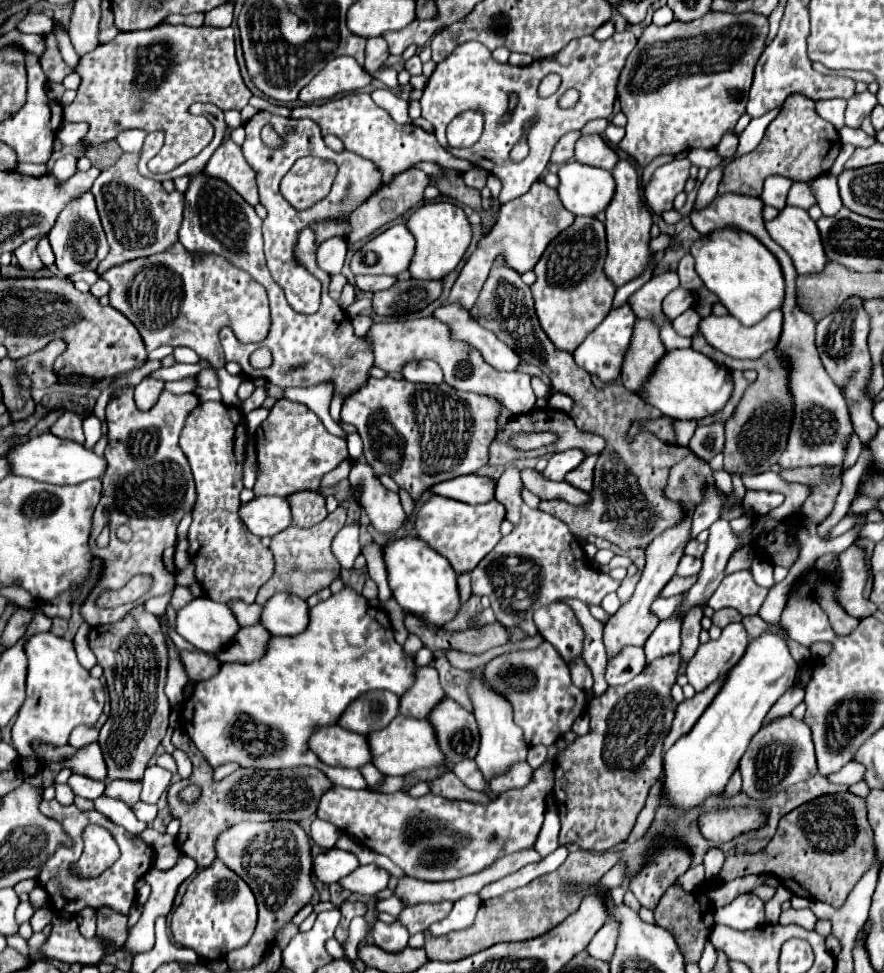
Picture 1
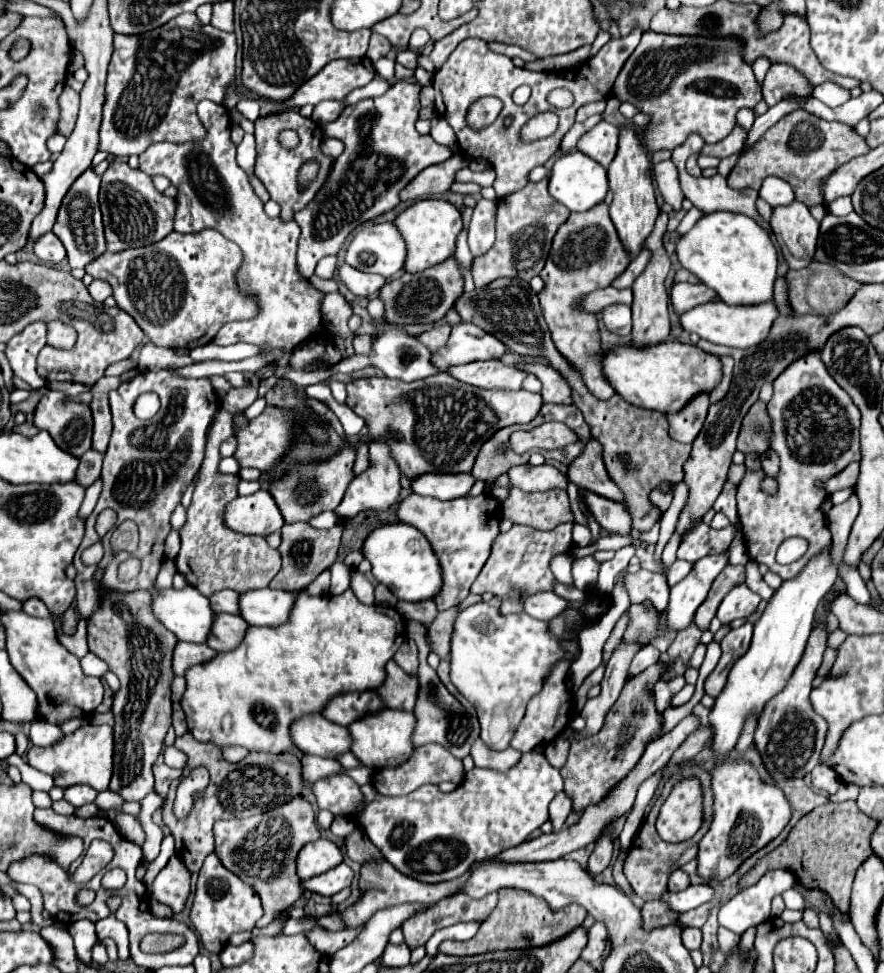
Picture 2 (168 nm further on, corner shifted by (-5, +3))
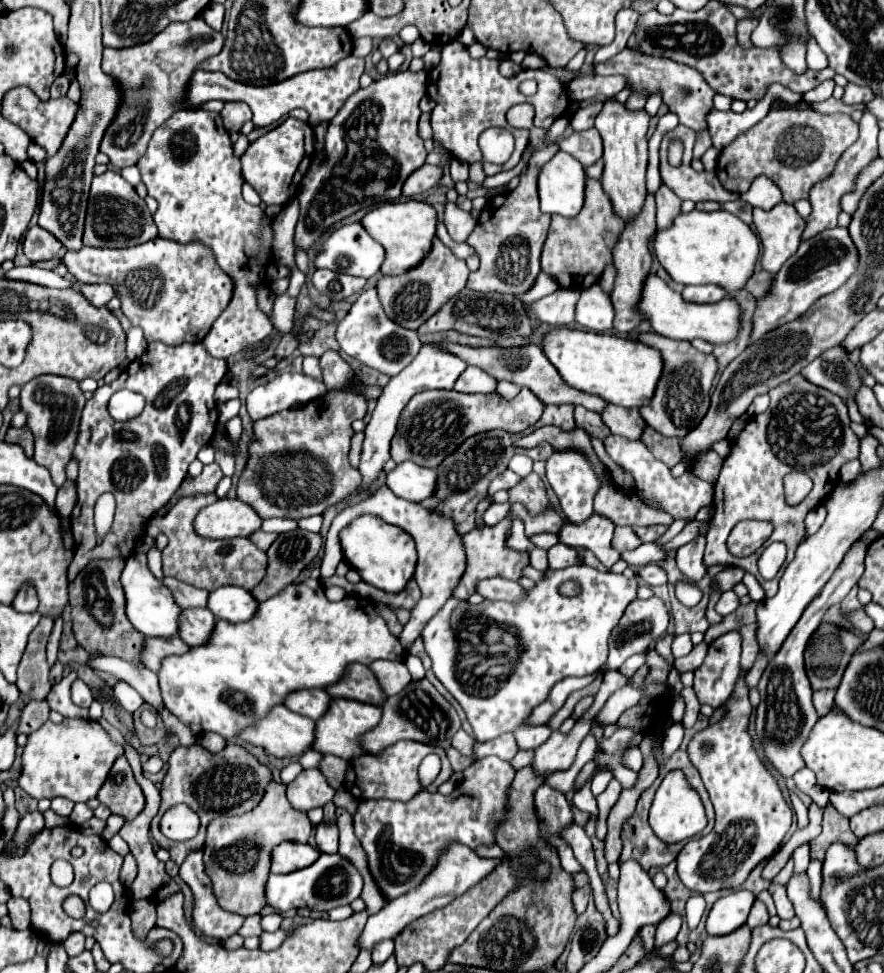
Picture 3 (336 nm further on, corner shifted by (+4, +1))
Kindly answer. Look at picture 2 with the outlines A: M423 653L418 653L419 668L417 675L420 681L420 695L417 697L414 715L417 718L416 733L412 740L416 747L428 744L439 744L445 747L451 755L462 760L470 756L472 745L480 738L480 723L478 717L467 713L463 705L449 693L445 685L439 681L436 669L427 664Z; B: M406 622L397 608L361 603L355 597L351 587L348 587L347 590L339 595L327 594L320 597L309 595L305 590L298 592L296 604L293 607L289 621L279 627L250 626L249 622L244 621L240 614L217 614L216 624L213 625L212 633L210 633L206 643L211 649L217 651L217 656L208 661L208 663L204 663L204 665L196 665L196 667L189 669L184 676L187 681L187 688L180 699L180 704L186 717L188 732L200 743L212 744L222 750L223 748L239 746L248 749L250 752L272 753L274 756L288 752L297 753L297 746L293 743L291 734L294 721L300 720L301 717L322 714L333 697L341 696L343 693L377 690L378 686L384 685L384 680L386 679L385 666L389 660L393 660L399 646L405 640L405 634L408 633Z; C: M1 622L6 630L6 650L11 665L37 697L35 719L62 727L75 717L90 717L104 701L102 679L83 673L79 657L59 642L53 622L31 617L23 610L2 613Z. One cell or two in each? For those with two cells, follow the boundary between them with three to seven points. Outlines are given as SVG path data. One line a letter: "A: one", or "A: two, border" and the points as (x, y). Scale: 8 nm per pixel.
A: one
B: two, border (250, 626), (243, 639), (233, 650), (218, 653)
C: one

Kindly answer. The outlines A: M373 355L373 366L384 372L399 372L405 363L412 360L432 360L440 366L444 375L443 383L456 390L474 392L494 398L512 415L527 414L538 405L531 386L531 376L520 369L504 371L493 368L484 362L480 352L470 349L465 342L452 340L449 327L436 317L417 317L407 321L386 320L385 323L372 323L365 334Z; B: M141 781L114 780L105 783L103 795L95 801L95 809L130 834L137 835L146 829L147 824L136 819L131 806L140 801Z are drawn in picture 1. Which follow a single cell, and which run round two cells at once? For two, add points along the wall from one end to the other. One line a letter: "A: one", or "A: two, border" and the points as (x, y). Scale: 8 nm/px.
A: one
B: two, border (103, 795), (119, 799), (130, 807)

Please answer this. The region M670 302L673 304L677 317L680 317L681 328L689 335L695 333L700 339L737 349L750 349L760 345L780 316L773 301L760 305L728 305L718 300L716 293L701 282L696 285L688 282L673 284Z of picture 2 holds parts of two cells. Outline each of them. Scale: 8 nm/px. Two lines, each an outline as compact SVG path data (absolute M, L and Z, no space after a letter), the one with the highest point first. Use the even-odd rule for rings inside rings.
M688 282L675 283L670 291L670 302L677 317L688 313L697 305L704 305L716 299L716 293L701 282L696 285Z
M716 299L704 305L697 305L688 313L680 315L680 325L689 335L695 333L700 339L706 339L716 345L750 349L765 341L779 316L779 310L773 301L745 306L728 305L724 301Z

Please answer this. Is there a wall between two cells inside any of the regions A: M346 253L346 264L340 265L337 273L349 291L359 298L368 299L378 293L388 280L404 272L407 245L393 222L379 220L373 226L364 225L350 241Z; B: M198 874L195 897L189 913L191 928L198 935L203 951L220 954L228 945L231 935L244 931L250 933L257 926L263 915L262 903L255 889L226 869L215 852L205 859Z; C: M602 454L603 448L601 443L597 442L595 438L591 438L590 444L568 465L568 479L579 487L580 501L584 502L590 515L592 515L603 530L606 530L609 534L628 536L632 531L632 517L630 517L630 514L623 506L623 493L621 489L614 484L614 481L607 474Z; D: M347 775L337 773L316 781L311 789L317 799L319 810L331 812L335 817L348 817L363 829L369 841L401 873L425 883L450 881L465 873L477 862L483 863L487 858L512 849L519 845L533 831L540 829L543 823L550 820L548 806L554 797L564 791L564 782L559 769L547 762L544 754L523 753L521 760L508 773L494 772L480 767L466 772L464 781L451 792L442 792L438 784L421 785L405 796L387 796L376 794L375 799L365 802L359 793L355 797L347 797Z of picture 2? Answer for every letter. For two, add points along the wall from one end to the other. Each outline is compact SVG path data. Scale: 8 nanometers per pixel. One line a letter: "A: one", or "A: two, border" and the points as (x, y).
A: two, border (346, 264), (350, 264), (365, 272), (381, 274), (387, 280)
B: one
C: two, border (580, 490), (591, 490), (621, 502)
D: one

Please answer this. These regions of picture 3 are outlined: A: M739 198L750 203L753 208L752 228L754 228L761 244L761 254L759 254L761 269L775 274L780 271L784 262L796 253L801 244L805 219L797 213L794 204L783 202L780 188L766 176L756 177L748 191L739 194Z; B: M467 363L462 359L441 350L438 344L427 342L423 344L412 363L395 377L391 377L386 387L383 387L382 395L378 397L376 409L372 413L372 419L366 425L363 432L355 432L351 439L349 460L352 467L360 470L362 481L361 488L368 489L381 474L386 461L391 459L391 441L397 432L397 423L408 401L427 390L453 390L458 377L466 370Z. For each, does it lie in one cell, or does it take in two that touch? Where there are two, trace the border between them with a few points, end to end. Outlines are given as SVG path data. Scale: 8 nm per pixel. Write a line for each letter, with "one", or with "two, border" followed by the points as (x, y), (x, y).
A: two, border (782, 202), (778, 202), (768, 210), (763, 210), (759, 207), (753, 208)
B: two, border (363, 431), (364, 438), (358, 467)

